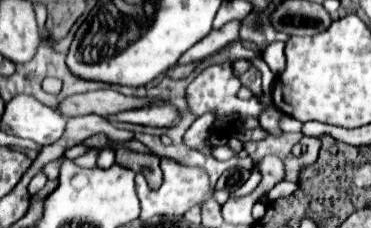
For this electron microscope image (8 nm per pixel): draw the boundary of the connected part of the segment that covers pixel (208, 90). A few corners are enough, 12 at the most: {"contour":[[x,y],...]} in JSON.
{"contour":[[230,63],[210,65],[188,87],[196,115],[258,117],[256,97],[236,97]]}

